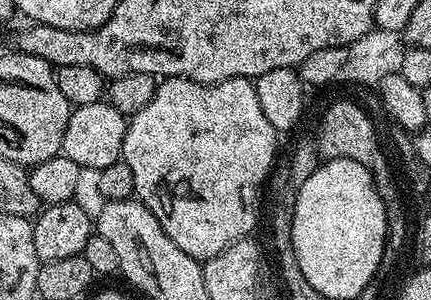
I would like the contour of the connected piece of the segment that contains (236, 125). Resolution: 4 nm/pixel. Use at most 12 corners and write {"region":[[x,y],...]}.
{"region":[[165,77],[122,160],[208,261],[255,221],[271,127],[255,83]]}

